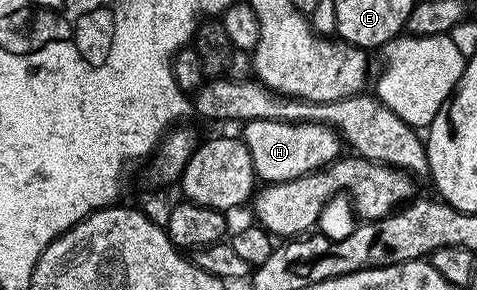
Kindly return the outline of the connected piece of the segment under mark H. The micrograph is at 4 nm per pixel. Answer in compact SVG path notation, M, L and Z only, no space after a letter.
M257 119L246 122L242 129L241 140L253 161L255 176L263 183L295 180L330 165L341 153L340 134L321 123Z

